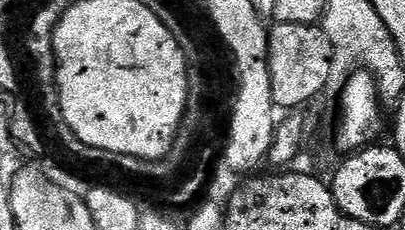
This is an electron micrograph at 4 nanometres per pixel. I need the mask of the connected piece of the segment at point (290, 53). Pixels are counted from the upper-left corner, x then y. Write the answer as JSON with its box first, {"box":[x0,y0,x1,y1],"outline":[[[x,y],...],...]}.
{"box":[267,24,333,110],"outline":[[[275,24],[269,32],[267,61],[271,71],[272,101],[280,109],[299,110],[314,96],[323,96],[330,63],[333,62],[333,46],[322,29],[314,24]]]}

